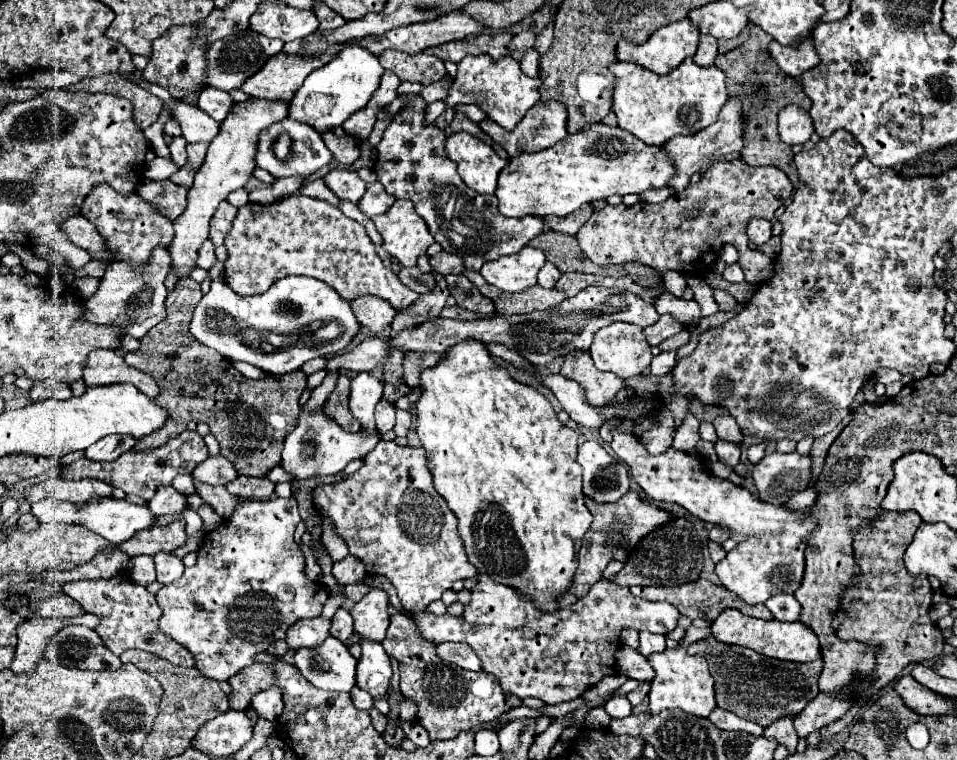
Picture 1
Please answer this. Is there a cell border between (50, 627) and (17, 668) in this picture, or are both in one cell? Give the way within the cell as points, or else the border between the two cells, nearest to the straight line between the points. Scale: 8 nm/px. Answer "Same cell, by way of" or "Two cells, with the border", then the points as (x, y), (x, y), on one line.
Same cell, by way of (37, 647)

